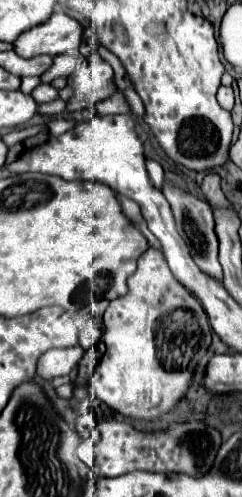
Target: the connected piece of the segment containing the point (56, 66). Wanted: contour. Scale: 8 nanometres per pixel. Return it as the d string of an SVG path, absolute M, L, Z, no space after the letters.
M64 54L64 56L56 56L52 68L44 74L44 78L40 80L54 80L58 76L70 76L78 66L78 60L72 54Z

